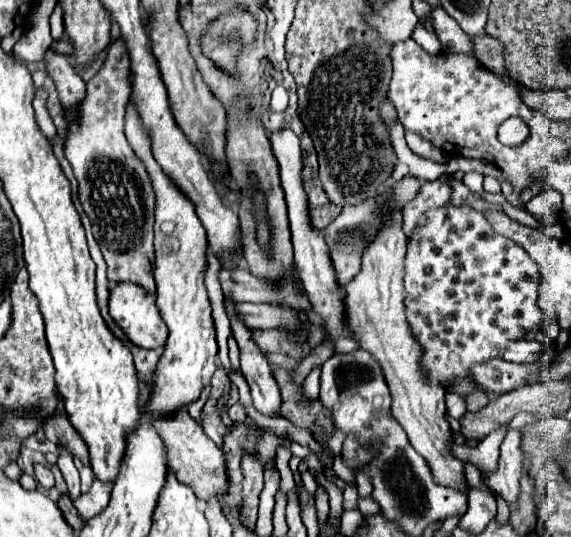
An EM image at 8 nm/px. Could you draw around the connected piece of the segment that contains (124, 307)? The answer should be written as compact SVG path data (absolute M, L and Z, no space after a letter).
M120 282L110 290L110 298L108 298L108 312L112 316L112 320L122 328L122 332L126 334L126 338L136 344L138 348L144 350L154 350L154 348L162 348L166 344L168 338L168 328L162 322L158 308L154 304L154 294L146 294L146 290L142 290L136 284L130 282Z

